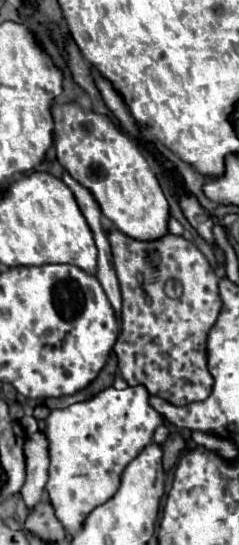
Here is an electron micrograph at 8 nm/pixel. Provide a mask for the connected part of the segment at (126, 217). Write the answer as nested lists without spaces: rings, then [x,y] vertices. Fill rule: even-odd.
[[[76,103],[52,107],[58,163],[80,185],[92,191],[102,213],[124,235],[136,241],[156,241],[168,233],[170,207],[150,163],[136,143],[120,133],[106,115],[84,111]]]

